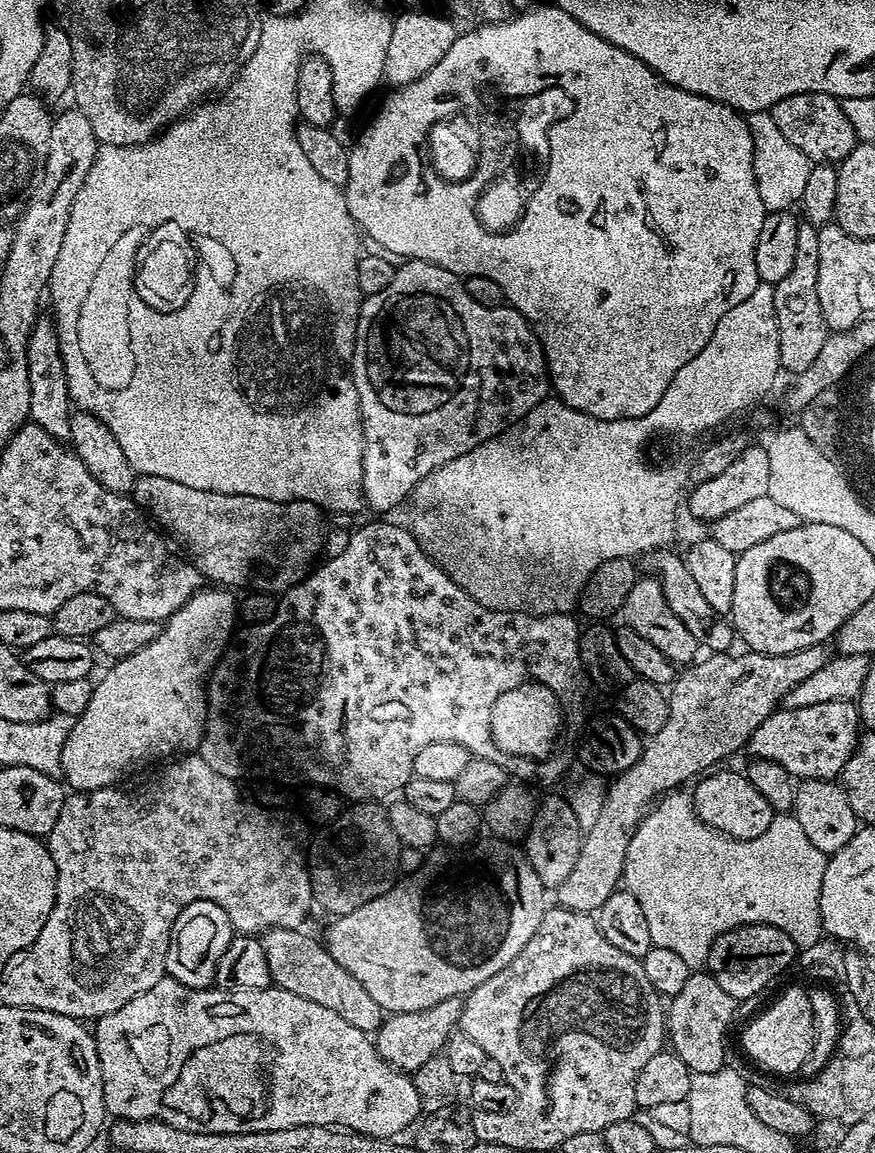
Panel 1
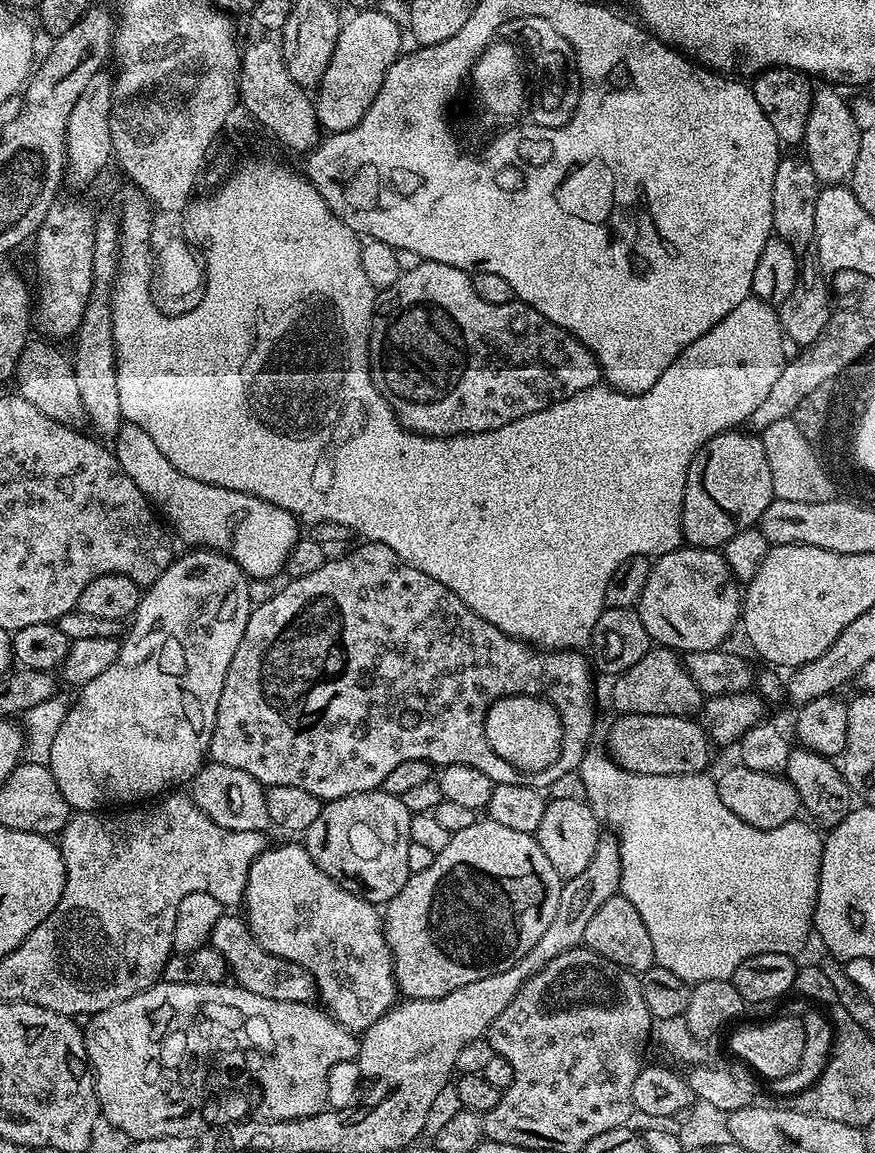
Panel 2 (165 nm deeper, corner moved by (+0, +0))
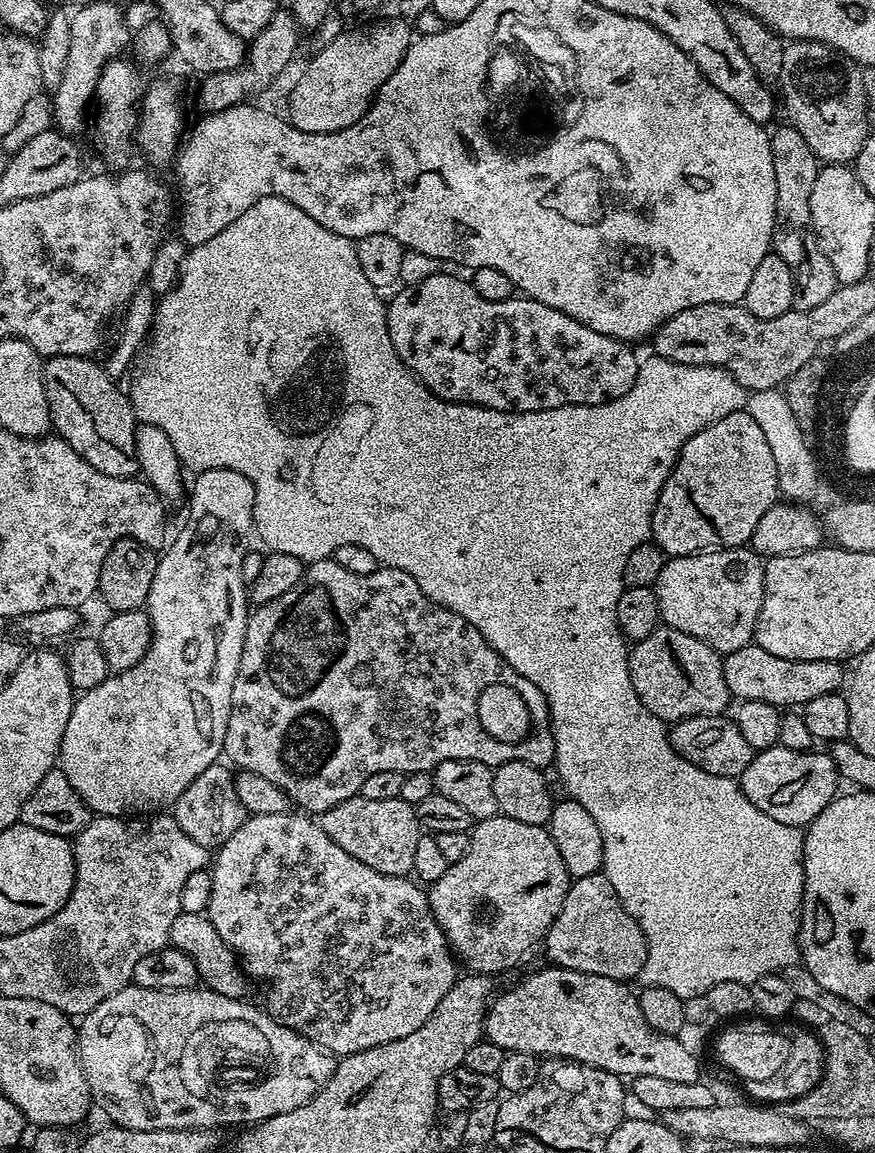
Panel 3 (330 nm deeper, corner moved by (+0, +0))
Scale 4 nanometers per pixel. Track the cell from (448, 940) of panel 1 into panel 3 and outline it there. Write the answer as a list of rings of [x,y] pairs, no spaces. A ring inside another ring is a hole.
[[[497,814],[479,821],[471,829],[470,835],[472,841],[470,842],[470,850],[466,850],[466,858],[462,858],[462,862],[449,864],[446,874],[442,874],[442,878],[438,878],[438,882],[434,882],[427,889],[428,905],[432,916],[442,930],[442,934],[448,939],[448,947],[452,949],[457,961],[463,967],[465,964],[468,967],[465,969],[472,974],[497,974],[496,972],[504,972],[507,968],[514,967],[535,944],[537,947],[543,941],[554,922],[554,918],[558,918],[558,910],[562,910],[562,902],[568,893],[570,877],[562,862],[562,854],[558,854],[558,846],[554,846],[554,838],[548,833],[547,827],[530,826],[530,822],[514,822],[514,818]]]

